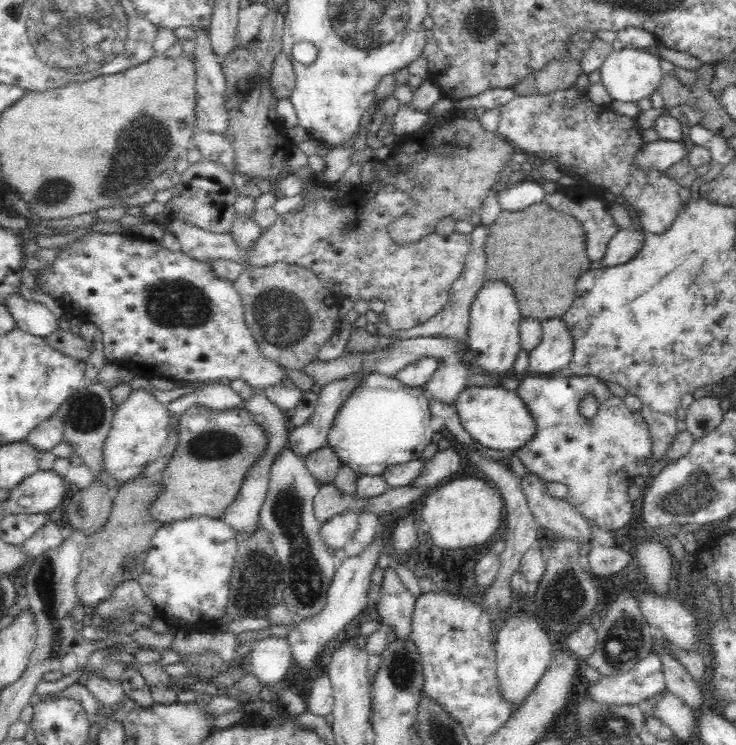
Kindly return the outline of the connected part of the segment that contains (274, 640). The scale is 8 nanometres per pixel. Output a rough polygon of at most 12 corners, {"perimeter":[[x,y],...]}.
{"perimeter":[[287,637],[254,641],[247,656],[263,684],[282,682],[292,662]]}

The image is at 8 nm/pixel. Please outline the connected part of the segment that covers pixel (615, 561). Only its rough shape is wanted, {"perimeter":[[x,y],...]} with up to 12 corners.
{"perimeter":[[593,543],[587,570],[609,576],[626,568],[633,552]]}

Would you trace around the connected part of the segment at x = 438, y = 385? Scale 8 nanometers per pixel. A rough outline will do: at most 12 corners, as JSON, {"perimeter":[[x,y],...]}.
{"perimeter":[[440,362],[425,384],[427,394],[453,404],[470,368]]}

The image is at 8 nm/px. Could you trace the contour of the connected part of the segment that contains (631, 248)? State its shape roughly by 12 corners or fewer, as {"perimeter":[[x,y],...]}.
{"perimeter":[[620,229],[608,243],[604,266],[634,259],[646,240],[644,231]]}

